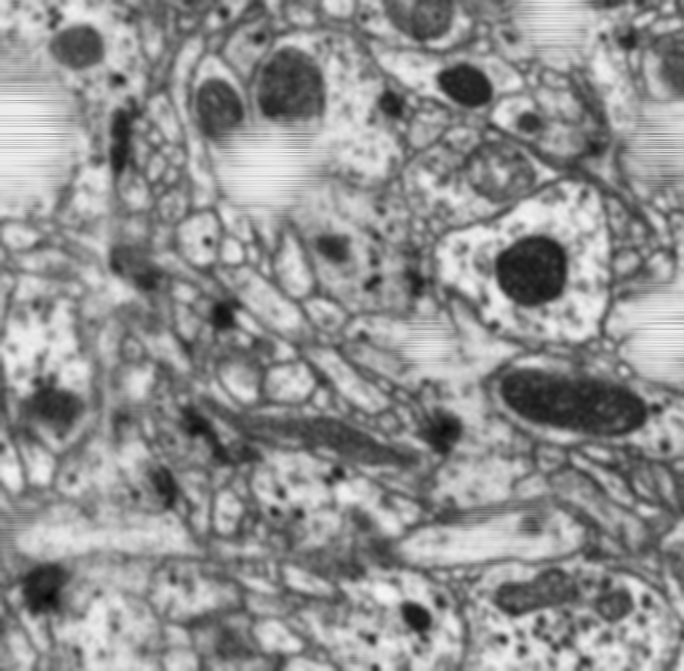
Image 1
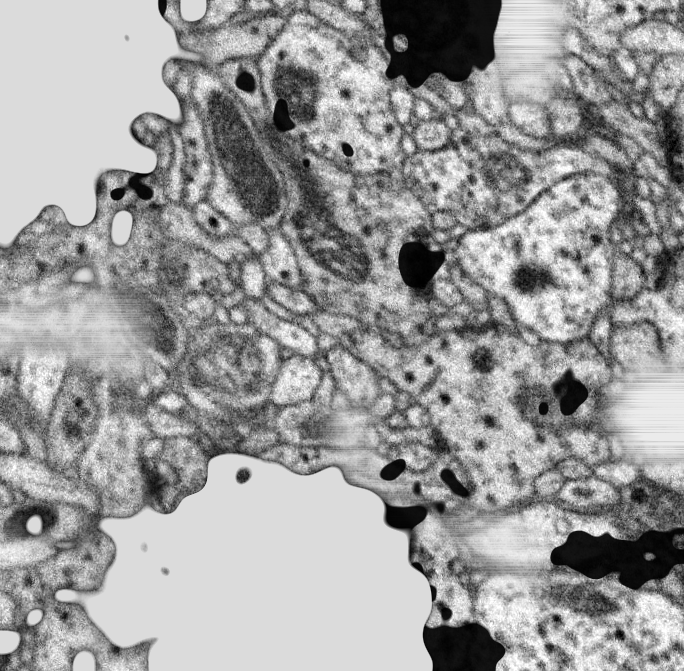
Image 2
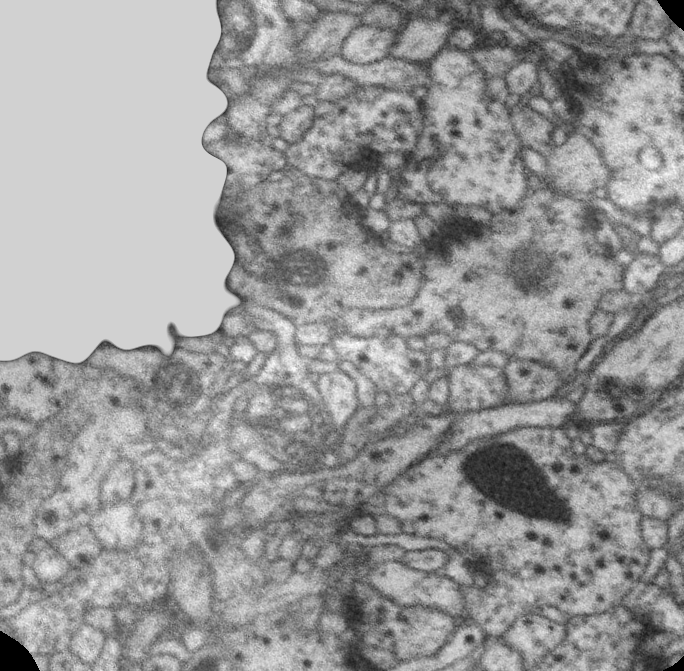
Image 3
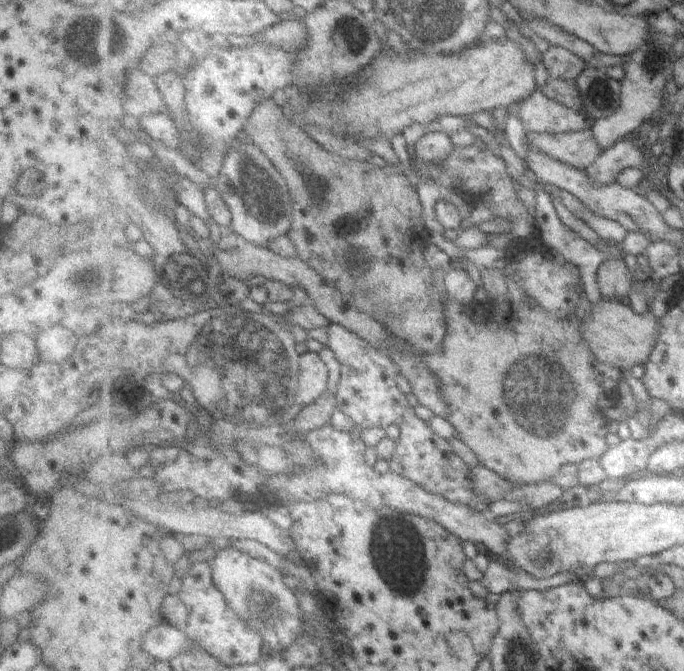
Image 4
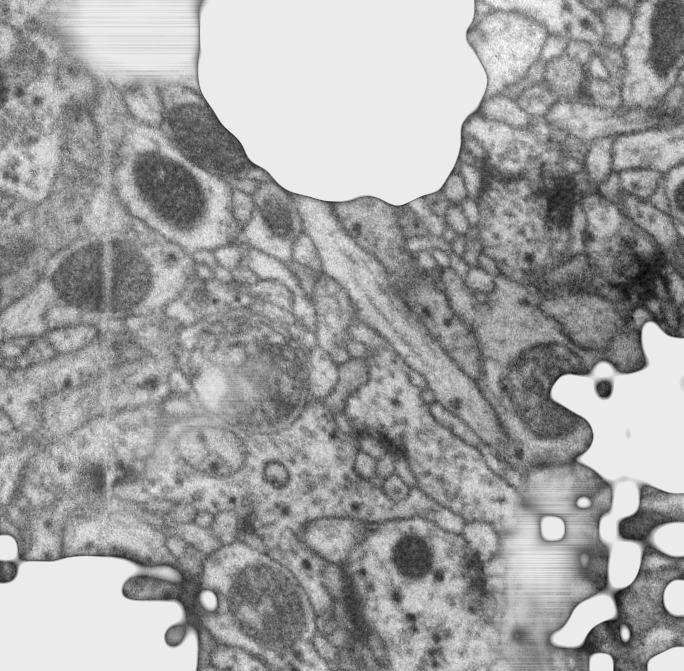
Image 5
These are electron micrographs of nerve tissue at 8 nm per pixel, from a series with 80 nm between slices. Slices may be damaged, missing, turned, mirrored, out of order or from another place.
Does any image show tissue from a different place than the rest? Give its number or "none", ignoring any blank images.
none

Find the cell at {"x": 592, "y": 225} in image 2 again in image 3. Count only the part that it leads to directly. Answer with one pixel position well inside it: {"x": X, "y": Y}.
{"x": 469, "y": 155}

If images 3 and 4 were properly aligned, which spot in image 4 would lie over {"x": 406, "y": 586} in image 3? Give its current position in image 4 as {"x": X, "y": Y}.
{"x": 243, "y": 575}

